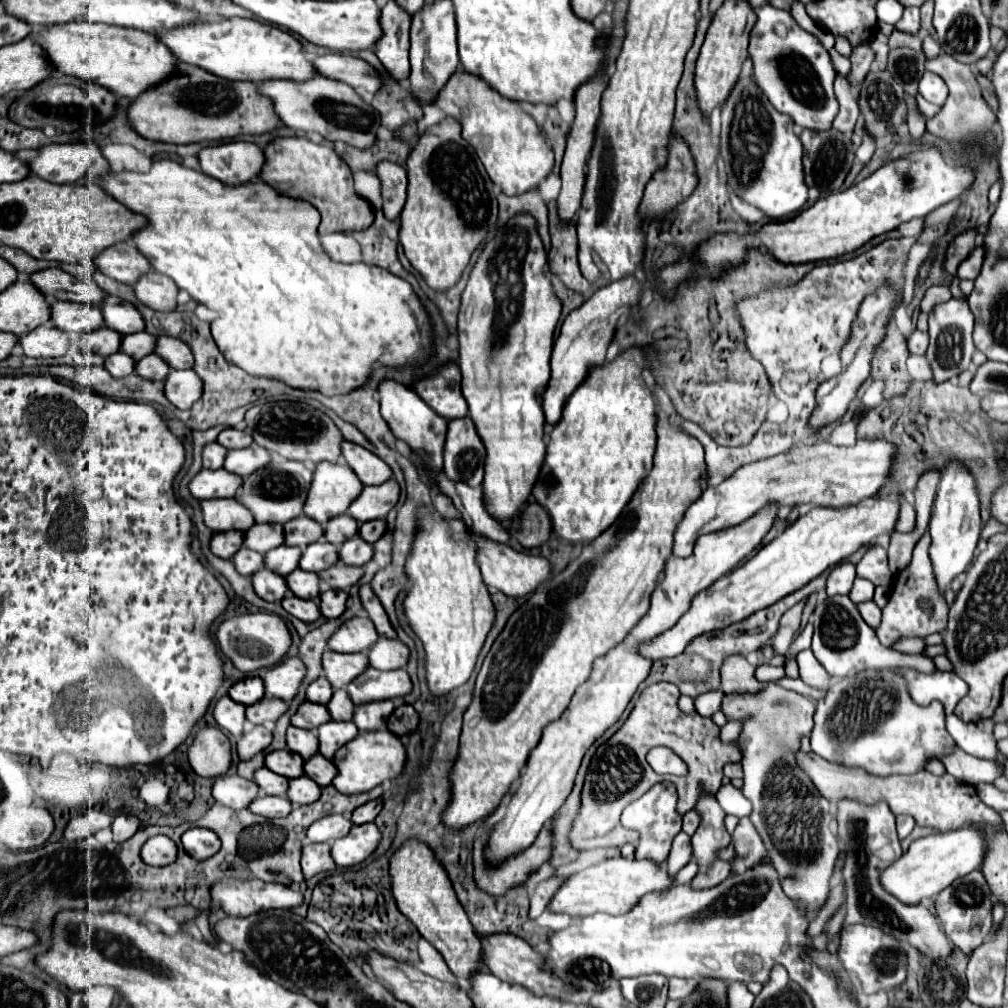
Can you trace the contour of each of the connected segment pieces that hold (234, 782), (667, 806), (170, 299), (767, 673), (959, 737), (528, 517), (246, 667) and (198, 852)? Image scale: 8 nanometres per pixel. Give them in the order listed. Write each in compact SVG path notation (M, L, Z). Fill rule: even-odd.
M224 774L224 776L216 778L214 788L212 788L214 800L228 808L234 808L234 810L248 808L248 804L254 802L258 792L260 792L258 784L254 784L252 780L246 780L238 774L234 774L234 776Z
M664 780L664 782L654 784L654 788L650 788L644 796L640 796L638 800L634 800L632 804L628 804L624 808L622 824L632 826L640 834L640 844L636 848L636 858L652 858L658 864L662 864L668 858L670 844L672 844L674 836L682 830L682 822L680 822L682 816L676 812L676 802L678 802L676 786L668 780Z
M158 272L146 274L136 286L134 292L138 300L152 310L160 312L170 312L176 310L176 296L178 296L178 286L168 278Z
M762 664L756 668L756 678L760 682L768 682L768 680L778 680L778 678L784 678L786 672L782 666L770 666L770 664Z
M956 714L946 716L946 728L950 736L956 740L956 744L966 753L978 757L996 760L998 758L998 746L996 738L992 734L994 720L982 720L978 724L962 724Z
M530 502L522 510L522 518L520 518L518 524L520 524L520 530L514 530L510 534L514 534L524 548L542 546L552 536L552 532L550 532L550 516L536 502Z
M256 612L224 620L218 626L218 646L224 652L224 656L234 662L238 670L252 672L258 668L270 668L278 664L292 646L292 634L278 614Z
M198 826L184 832L182 844L184 844L184 850L196 860L206 860L220 850L220 838L212 830L198 828Z

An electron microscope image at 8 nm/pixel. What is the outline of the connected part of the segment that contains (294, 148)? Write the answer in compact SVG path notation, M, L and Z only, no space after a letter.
M276 138L266 146L266 164L260 178L276 192L292 198L302 198L318 208L322 222L320 234L358 232L374 222L370 202L356 194L348 164L334 152L332 146L314 144L308 138Z

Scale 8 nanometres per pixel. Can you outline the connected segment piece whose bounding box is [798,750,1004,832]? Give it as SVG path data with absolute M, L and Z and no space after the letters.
M798 752L798 764L806 768L806 774L818 788L818 792L830 800L830 802L840 802L840 800L858 800L862 804L876 804L876 802L886 802L890 810L898 814L908 814L916 820L918 826L928 826L938 832L950 832L954 828L960 828L962 824L998 824L998 828L1004 828L1004 820L996 810L986 806L978 794L976 788L964 782L956 782L954 776L944 774L944 776L934 776L928 770L920 770L910 776L888 776L888 778L878 778L870 776L860 768L844 768L838 764L832 764L828 760L822 760L814 752Z

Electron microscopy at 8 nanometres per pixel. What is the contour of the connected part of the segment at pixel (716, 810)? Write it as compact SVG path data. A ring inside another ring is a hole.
M702 792L698 798L698 804L694 808L700 814L700 826L696 834L692 836L692 848L694 858L698 860L700 868L708 868L712 860L716 858L718 848L724 848L730 844L730 834L724 826L724 810L716 802L714 794Z

